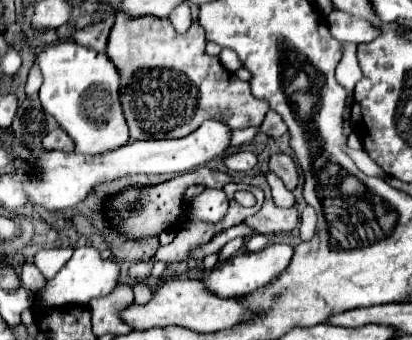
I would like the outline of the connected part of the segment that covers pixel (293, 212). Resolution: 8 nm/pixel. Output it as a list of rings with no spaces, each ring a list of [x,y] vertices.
[[[293,207],[293,209],[285,209],[285,213],[289,215],[285,215],[285,217],[281,217],[281,213],[283,211],[275,211],[275,213],[271,213],[271,215],[267,215],[267,217],[251,217],[249,221],[245,221],[247,225],[251,225],[257,233],[283,233],[283,231],[291,231],[291,229],[295,229],[295,225],[299,223],[299,213],[297,213],[297,209]]]

